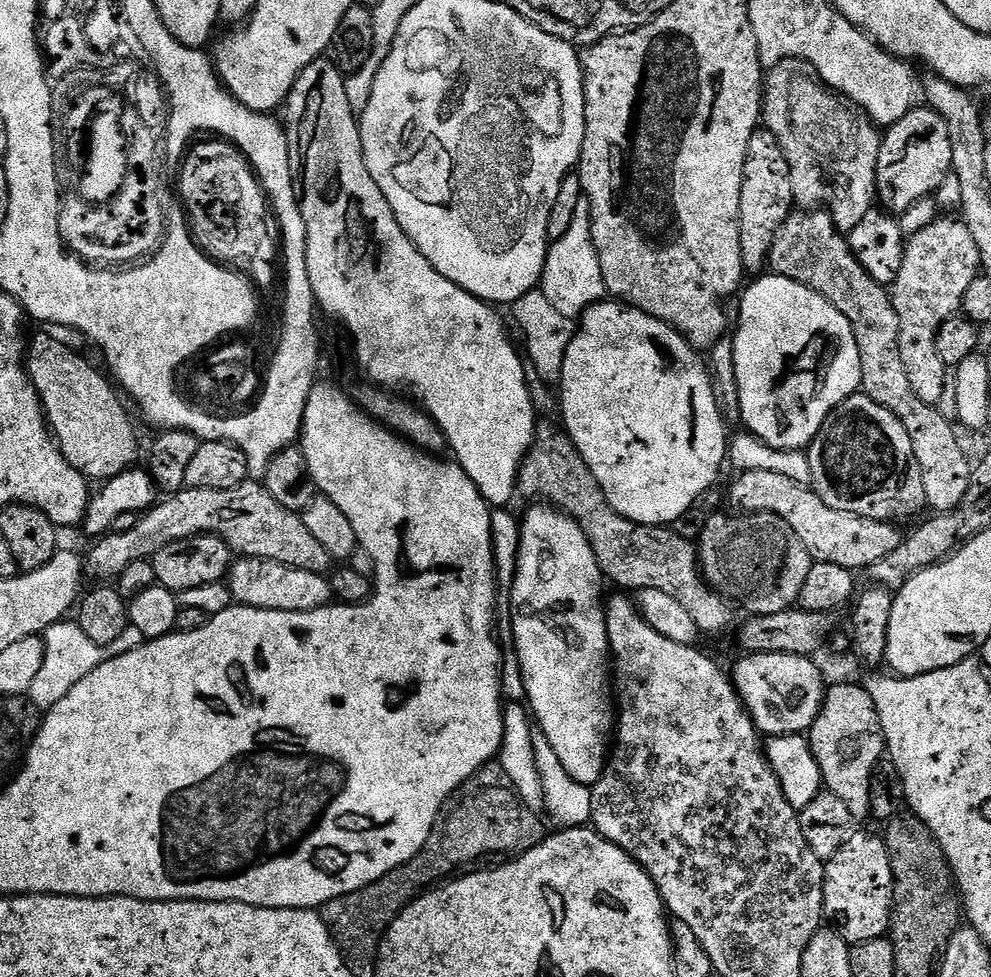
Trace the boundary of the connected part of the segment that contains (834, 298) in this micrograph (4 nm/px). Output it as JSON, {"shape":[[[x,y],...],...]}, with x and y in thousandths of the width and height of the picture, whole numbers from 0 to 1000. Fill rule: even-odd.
{"shape":[[[830,215],[800,216],[783,240],[774,273],[782,281],[797,285],[829,301],[834,309],[854,321],[866,350],[871,404],[882,407],[882,411],[898,420],[908,429],[914,444],[918,444],[924,476],[928,478],[930,497],[934,497],[936,520],[945,526],[965,523],[979,502],[982,472],[977,472],[972,456],[965,451],[962,431],[957,431],[948,422],[948,417],[930,411],[922,395],[918,395],[918,387],[914,387],[914,375],[910,375],[906,321],[900,312],[897,296],[878,285],[856,251],[855,241],[845,235],[840,220]]]}

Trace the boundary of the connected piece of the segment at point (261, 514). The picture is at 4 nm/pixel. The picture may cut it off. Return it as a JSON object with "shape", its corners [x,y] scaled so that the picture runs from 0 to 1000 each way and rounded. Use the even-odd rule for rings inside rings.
{"shape":[[[251,489],[232,502],[200,502],[187,497],[180,505],[166,507],[141,528],[139,538],[100,550],[89,569],[87,565],[87,585],[90,591],[98,590],[101,596],[113,596],[131,575],[152,573],[159,563],[176,555],[204,548],[224,551],[242,571],[275,573],[301,583],[326,588],[334,586],[337,581],[329,559],[309,542],[306,527],[276,514],[276,506],[272,506],[265,494]]]}

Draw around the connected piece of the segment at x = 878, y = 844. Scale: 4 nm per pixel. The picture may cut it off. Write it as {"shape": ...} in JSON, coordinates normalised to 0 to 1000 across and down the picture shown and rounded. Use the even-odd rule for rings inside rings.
{"shape":[[[861,851],[858,862],[831,886],[831,937],[835,945],[857,967],[895,959],[900,945],[900,887],[898,874],[887,855]]]}

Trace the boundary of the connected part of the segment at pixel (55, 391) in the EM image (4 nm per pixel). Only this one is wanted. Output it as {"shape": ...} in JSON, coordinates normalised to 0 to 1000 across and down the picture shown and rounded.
{"shape":[[[44,340],[27,349],[26,376],[28,385],[40,404],[40,412],[44,415],[44,427],[47,428],[52,445],[57,448],[57,455],[61,458],[67,473],[75,477],[75,481],[79,481],[90,492],[108,493],[119,485],[130,482],[140,472],[137,471],[141,467],[141,450],[137,447],[137,438],[133,435],[124,411],[121,410],[122,402],[108,384],[105,386],[91,369],[84,368],[75,357],[68,356],[63,349],[55,348]]]}

